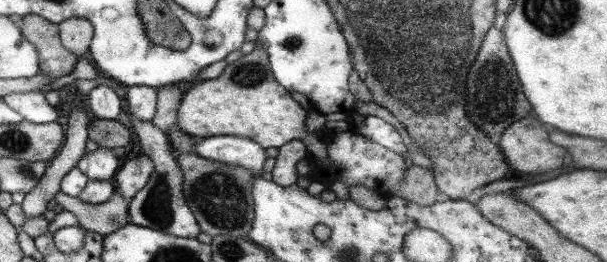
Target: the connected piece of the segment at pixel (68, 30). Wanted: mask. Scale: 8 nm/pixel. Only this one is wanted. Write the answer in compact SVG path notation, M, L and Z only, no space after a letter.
M70 18L61 21L58 26L60 43L64 49L76 57L82 57L86 49L90 49L92 39L92 24L84 18Z

